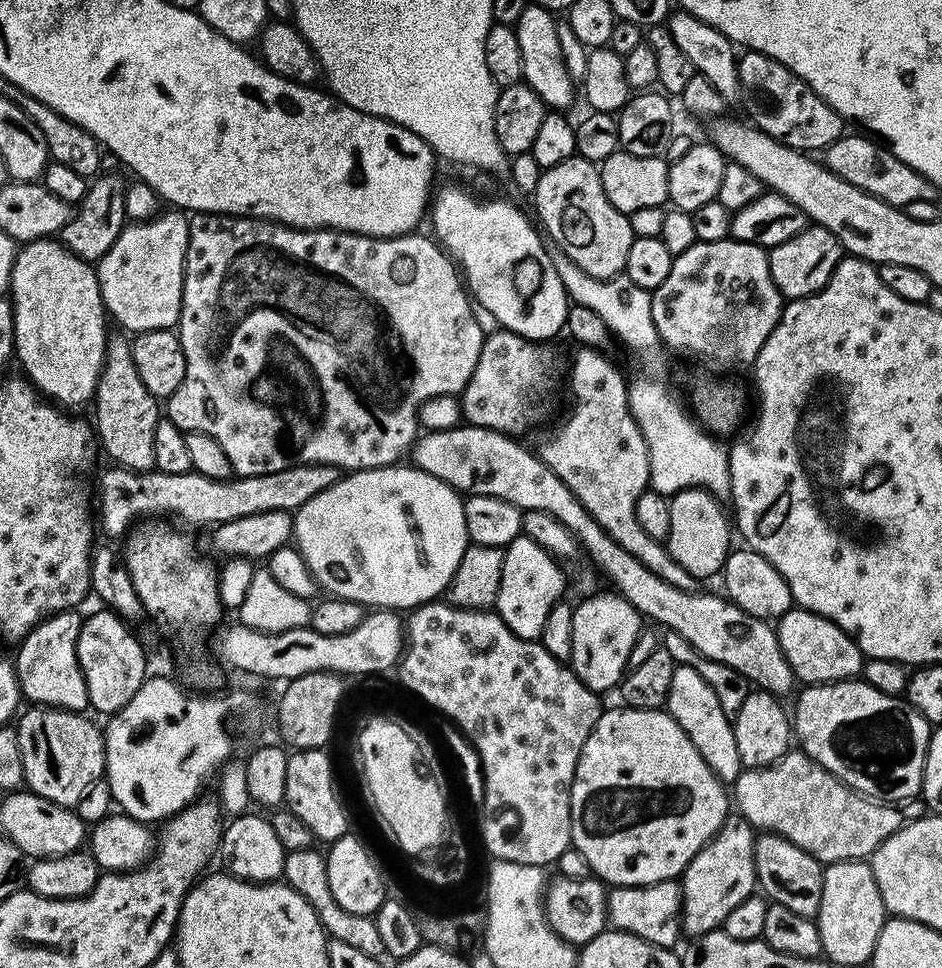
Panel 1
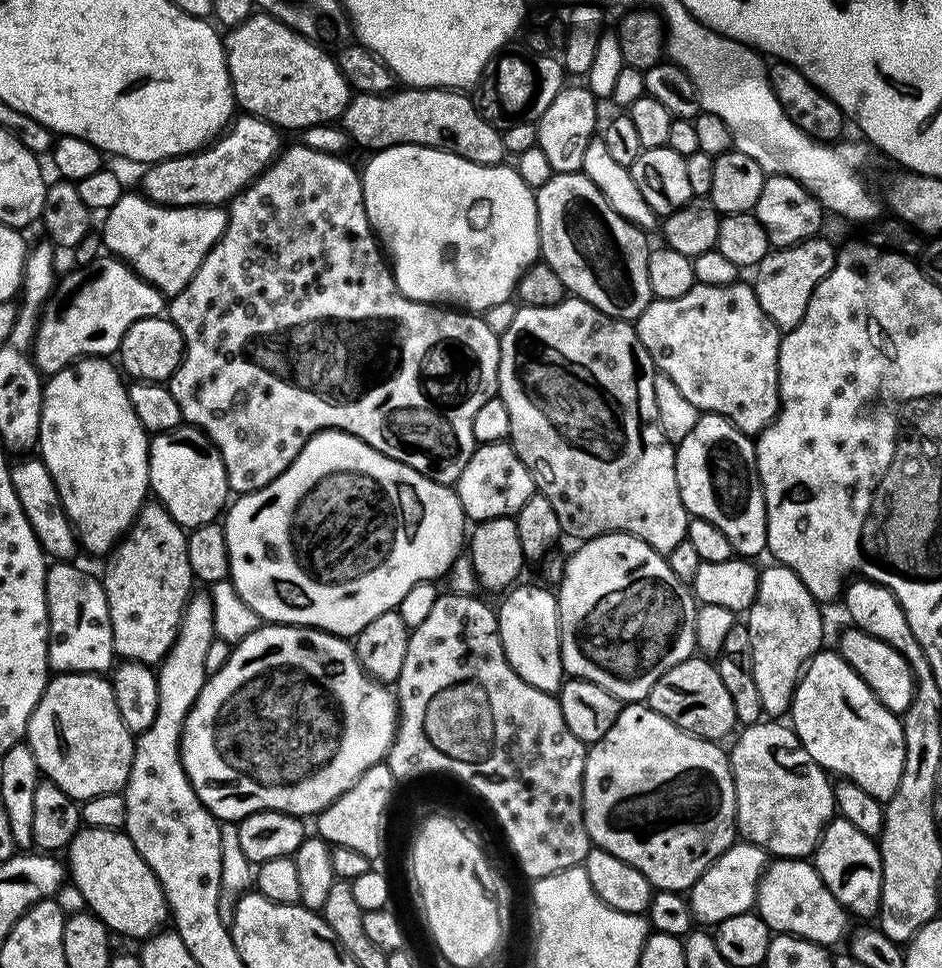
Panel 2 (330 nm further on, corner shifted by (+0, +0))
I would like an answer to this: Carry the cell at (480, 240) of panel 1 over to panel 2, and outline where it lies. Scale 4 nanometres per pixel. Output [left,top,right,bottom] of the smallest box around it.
[362,144,540,314]

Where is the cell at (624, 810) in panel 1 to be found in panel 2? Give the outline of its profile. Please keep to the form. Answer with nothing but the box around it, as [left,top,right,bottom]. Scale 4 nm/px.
[584,702,738,893]

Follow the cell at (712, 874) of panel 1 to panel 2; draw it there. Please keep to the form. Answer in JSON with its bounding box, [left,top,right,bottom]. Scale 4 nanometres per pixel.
[754,858,850,946]

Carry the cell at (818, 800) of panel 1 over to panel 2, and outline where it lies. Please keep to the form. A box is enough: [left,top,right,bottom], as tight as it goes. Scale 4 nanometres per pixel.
[730,722,836,858]

